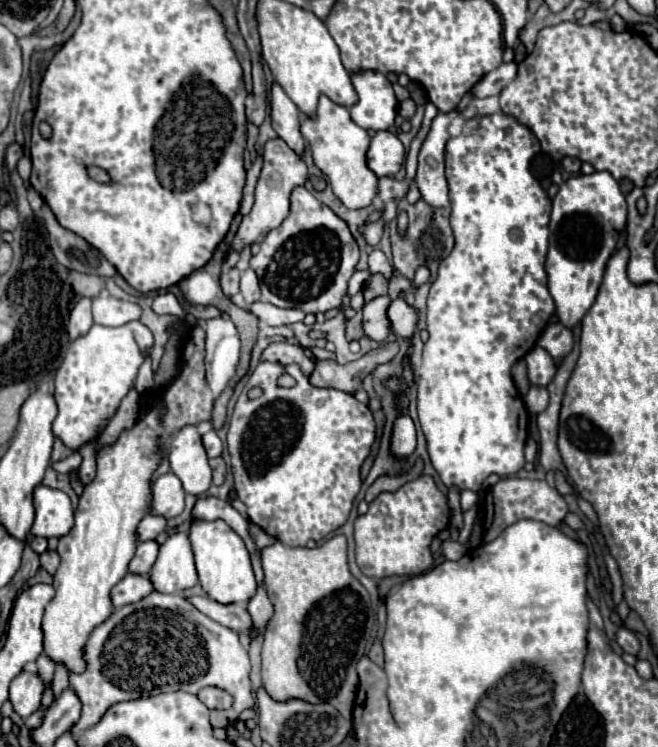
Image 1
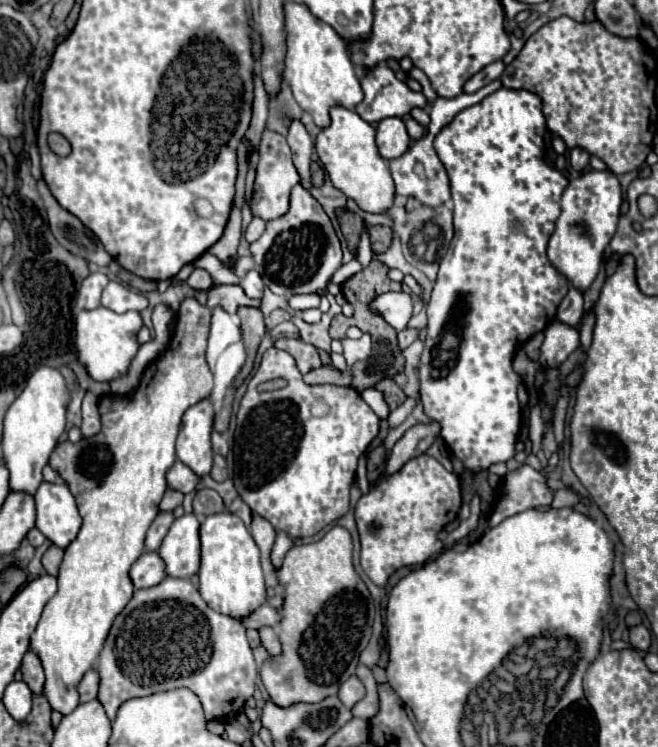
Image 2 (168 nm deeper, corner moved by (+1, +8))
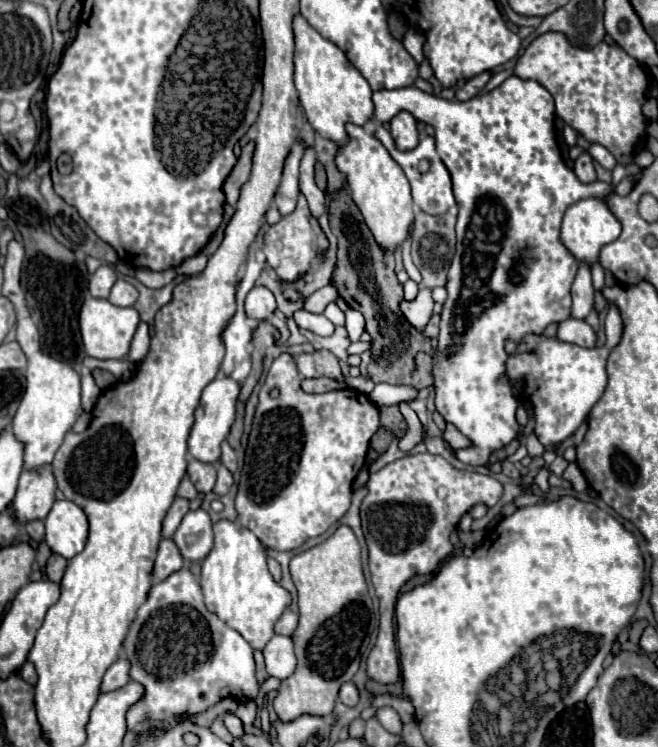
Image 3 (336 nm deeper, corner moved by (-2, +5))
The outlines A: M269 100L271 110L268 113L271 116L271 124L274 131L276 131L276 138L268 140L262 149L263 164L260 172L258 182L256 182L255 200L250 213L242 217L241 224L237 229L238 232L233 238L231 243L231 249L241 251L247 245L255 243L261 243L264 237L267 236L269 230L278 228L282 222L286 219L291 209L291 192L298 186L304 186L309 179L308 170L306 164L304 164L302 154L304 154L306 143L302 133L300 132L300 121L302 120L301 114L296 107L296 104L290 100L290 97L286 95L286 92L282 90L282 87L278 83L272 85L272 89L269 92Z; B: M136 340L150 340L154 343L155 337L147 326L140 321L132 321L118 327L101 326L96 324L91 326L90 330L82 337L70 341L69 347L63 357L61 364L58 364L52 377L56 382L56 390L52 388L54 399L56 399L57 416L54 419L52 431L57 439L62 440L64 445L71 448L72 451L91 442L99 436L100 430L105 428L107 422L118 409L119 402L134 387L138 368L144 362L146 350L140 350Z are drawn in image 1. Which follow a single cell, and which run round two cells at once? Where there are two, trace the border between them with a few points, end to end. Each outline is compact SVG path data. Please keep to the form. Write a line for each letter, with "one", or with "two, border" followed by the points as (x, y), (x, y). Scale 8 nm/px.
A: two, border (276, 136), (288, 146), (300, 156)
B: one

